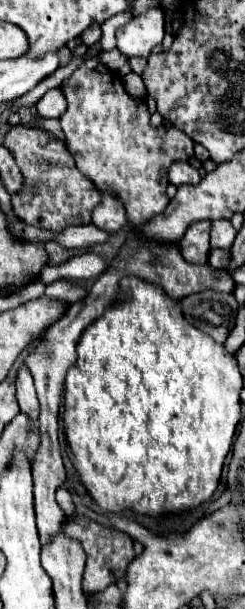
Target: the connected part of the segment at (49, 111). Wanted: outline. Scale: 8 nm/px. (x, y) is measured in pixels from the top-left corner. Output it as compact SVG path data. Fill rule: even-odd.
M60 88L56 90L48 90L38 102L36 102L36 110L40 116L44 118L60 118L66 112L66 96L62 94Z

